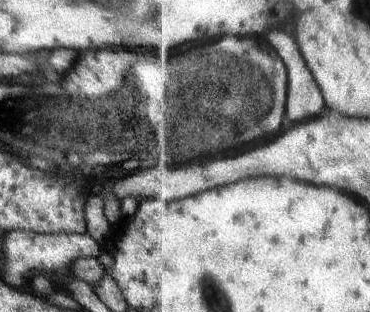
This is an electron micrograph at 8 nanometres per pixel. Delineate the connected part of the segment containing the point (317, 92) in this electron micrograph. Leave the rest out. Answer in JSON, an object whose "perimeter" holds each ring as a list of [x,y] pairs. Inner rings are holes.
{"perimeter":[[[273,30],[267,34],[267,38],[279,50],[290,70],[287,117],[291,120],[291,126],[319,116],[327,102],[297,40],[283,30]]]}

